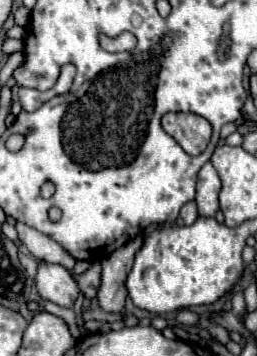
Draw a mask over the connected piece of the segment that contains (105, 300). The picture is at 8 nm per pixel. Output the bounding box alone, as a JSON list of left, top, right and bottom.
[97,235,143,327]

